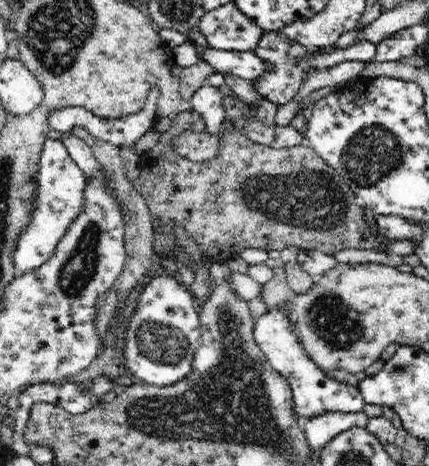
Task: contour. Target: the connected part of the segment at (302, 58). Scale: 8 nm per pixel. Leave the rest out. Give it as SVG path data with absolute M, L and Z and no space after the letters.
M264 31L261 38L256 42L257 46L252 51L261 61L265 63L271 63L271 70L263 72L256 79L252 80L252 85L256 92L262 98L273 102L273 104L285 104L288 102L301 90L303 86L303 80L309 76L309 72L321 71L322 69L327 69L328 67L333 67L339 65L340 63L346 61L359 61L363 63L369 63L376 58L376 45L369 41L361 41L355 46L349 46L345 50L317 50L302 46L295 41L283 37L280 32L277 31Z

